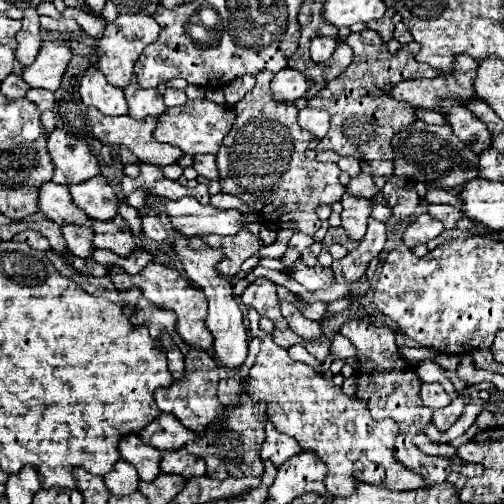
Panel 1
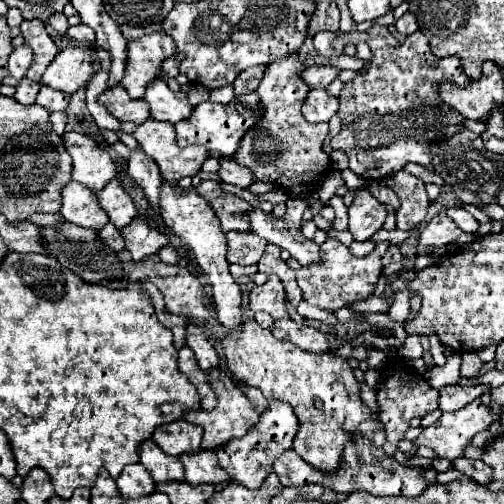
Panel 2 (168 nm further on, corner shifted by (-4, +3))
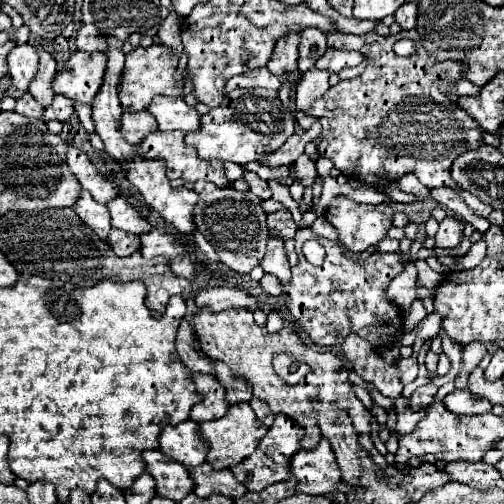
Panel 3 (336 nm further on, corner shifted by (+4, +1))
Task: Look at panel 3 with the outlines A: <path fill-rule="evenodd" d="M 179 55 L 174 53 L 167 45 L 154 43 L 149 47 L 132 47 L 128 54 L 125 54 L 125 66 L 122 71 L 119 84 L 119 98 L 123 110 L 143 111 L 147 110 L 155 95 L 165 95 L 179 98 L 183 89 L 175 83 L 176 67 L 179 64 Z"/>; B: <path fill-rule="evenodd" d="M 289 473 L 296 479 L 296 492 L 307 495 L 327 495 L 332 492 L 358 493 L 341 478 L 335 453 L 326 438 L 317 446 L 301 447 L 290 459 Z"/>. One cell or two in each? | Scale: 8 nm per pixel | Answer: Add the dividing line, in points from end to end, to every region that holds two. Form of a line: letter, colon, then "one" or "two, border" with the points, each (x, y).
A: one
B: one

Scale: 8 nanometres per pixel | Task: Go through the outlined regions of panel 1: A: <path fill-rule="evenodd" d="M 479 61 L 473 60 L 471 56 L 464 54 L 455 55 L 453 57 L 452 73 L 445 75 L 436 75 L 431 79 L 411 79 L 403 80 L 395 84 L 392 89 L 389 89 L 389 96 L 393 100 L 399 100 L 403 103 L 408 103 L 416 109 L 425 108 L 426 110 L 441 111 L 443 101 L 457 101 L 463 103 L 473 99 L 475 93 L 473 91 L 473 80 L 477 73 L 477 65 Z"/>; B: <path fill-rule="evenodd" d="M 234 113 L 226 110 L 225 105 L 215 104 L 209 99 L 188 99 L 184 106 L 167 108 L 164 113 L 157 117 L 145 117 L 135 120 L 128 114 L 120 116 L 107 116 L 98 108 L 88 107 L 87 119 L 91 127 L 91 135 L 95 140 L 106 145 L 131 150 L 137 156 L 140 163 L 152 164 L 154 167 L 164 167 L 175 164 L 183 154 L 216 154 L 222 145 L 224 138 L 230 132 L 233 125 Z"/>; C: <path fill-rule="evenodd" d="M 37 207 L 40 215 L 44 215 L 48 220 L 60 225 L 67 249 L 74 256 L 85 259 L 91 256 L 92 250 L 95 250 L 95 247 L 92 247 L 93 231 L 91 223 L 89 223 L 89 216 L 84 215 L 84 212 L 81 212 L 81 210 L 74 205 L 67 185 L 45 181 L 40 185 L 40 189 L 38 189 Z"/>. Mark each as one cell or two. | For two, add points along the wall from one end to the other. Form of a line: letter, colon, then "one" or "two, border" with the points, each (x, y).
A: one
B: two, border (157, 117), (152, 135), (158, 141), (175, 145), (183, 153)
C: two, border (60, 226), (63, 223), (73, 223), (90, 227)

